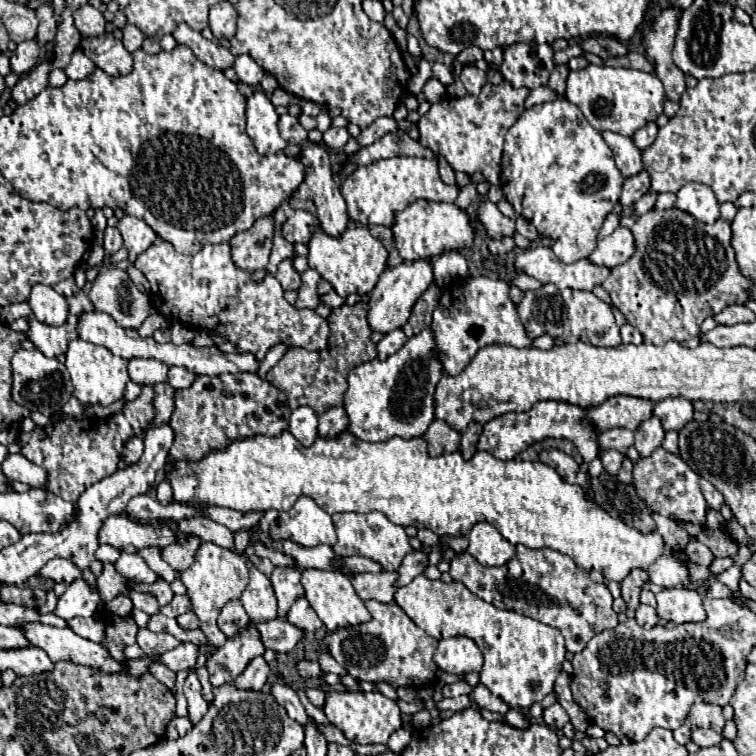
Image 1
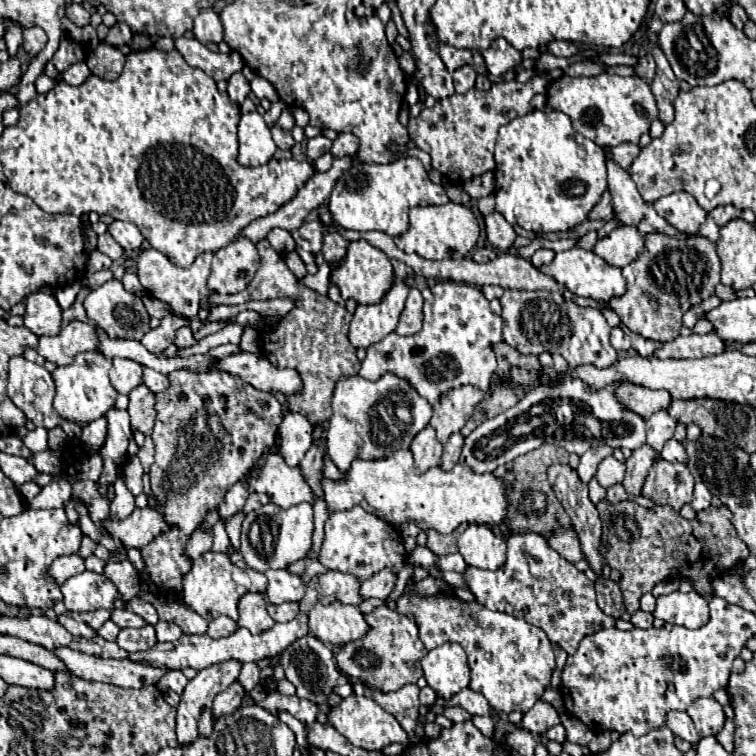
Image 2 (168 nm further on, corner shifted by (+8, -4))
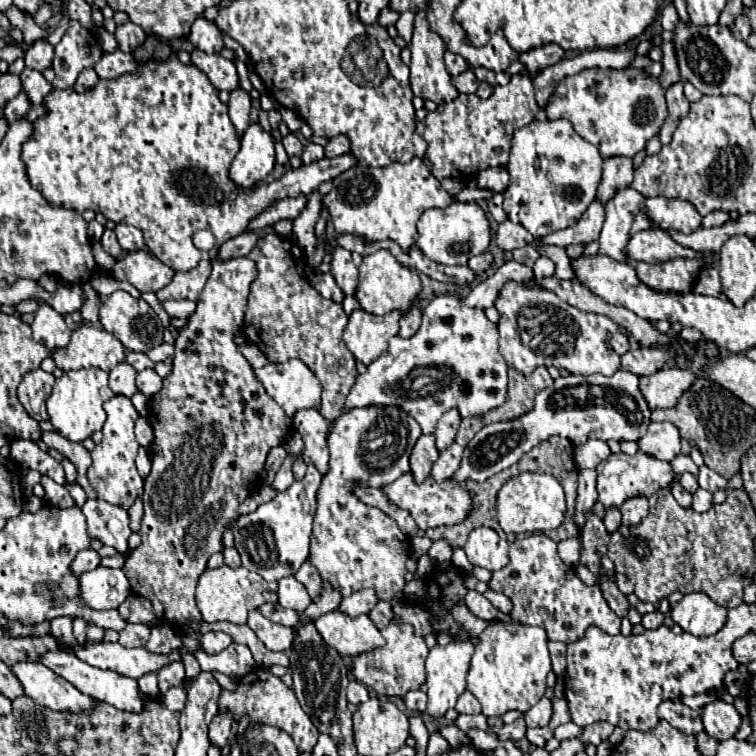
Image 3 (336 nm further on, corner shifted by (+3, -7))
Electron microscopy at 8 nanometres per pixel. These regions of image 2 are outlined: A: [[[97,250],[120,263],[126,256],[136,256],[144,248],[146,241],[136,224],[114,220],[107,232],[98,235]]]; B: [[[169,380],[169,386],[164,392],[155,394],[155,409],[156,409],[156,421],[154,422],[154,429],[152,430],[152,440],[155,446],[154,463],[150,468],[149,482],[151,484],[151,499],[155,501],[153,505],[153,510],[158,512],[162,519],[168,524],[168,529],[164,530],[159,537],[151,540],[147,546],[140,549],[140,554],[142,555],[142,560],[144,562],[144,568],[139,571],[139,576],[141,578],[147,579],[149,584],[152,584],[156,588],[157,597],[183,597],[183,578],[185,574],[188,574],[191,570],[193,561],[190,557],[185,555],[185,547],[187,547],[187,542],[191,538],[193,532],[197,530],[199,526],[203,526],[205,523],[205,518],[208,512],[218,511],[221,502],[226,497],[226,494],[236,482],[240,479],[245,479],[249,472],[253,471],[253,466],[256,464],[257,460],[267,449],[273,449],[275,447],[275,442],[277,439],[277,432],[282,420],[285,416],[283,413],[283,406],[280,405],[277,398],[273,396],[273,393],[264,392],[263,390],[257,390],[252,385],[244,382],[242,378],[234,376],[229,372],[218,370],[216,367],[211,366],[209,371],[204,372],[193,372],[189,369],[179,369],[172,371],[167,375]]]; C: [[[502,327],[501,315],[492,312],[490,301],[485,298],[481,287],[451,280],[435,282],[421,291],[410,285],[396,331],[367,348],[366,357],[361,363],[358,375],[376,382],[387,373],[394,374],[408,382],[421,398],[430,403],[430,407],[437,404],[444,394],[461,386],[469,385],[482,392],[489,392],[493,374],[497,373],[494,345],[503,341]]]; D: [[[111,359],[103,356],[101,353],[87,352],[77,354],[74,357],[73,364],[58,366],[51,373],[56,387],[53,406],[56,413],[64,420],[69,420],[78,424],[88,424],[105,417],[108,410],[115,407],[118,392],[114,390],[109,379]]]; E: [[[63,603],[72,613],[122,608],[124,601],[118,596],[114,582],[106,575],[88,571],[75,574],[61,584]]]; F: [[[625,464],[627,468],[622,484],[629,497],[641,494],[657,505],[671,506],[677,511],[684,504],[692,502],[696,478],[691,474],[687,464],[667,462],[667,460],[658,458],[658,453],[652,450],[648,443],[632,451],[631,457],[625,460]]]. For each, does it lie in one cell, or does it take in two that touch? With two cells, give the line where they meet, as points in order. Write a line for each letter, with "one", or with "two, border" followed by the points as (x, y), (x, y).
A: two, border (107, 232), (117, 243), (126, 255)
B: one
C: two, border (421, 291), (421, 298), (423, 300), (421, 328), (410, 335), (399, 335), (394, 331)
D: one
E: one
F: two, border (657, 457), (647, 471), (641, 493)

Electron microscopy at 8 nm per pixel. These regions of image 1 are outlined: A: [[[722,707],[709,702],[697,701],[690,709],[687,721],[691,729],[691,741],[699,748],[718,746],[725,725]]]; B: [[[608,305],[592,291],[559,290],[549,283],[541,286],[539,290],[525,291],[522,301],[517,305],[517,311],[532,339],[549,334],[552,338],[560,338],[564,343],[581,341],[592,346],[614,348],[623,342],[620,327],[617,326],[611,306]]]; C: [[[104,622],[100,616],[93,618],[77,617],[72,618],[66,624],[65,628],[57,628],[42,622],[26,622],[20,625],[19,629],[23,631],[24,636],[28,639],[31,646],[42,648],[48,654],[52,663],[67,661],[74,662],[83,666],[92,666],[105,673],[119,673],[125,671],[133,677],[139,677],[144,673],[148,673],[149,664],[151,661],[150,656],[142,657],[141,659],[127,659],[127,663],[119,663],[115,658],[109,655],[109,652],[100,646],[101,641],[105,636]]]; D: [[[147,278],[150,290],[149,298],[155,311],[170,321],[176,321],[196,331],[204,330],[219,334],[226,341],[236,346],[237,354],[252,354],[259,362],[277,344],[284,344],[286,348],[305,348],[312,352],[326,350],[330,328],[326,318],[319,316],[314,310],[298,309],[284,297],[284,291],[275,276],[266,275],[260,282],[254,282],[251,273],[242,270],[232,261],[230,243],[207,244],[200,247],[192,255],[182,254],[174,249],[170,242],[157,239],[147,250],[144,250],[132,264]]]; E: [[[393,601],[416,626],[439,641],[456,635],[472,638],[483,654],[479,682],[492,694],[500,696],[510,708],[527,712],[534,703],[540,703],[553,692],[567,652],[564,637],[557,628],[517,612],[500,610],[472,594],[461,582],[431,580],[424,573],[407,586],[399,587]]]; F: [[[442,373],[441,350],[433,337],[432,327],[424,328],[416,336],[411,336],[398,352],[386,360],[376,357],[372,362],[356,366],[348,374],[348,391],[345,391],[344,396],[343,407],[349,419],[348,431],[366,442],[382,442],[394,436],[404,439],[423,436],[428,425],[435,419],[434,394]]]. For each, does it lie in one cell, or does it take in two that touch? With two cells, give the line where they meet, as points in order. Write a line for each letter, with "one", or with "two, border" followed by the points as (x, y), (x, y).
A: two, border (691, 729), (704, 727), (711, 728), (720, 733)
B: one
C: two, border (66, 626), (80, 636), (98, 643)
D: one
E: one
F: one

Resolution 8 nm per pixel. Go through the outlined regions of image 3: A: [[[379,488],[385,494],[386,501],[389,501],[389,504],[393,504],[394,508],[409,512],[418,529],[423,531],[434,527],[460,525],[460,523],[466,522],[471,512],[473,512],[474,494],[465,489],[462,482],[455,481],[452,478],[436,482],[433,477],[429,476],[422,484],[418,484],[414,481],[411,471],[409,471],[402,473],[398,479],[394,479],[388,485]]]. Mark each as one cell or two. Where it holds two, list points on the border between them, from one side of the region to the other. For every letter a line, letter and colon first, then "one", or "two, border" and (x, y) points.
A: one

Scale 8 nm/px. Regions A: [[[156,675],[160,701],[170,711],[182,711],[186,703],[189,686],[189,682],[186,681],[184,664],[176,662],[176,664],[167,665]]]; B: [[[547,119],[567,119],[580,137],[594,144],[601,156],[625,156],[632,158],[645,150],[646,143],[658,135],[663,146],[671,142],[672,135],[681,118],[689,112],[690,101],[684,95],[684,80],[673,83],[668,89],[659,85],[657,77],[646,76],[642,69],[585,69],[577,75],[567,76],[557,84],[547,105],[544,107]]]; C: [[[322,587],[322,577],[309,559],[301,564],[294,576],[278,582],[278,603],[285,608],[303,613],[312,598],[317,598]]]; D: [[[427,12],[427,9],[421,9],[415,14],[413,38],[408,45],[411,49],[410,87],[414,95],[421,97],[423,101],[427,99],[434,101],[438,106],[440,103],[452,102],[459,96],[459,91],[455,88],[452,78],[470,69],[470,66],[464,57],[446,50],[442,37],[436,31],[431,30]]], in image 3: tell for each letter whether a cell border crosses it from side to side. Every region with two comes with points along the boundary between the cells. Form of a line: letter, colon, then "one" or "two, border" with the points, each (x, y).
A: two, border (185, 680), (172, 687), (160, 694)
B: two, border (666, 90), (663, 96), (667, 107), (667, 114), (658, 130), (658, 134)
C: two, border (294, 576), (304, 587), (312, 597)
D: two, border (446, 50), (443, 54), (443, 64), (452, 77)

